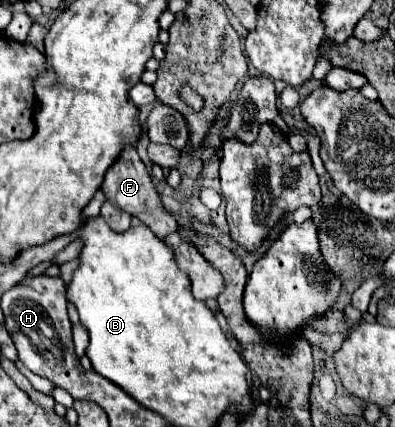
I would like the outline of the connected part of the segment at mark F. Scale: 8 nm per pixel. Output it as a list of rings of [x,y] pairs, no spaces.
[[[125,147],[125,151],[121,153],[121,157],[109,167],[107,175],[105,175],[105,181],[101,185],[101,191],[105,193],[105,199],[109,203],[113,203],[115,207],[127,211],[129,215],[141,219],[151,231],[155,231],[161,239],[167,235],[167,233],[173,233],[175,227],[177,227],[177,221],[163,209],[161,205],[161,199],[159,199],[159,193],[155,191],[153,183],[151,183],[151,177],[149,177],[149,171],[145,169],[143,161],[139,159],[137,155],[137,149],[135,147]]]

